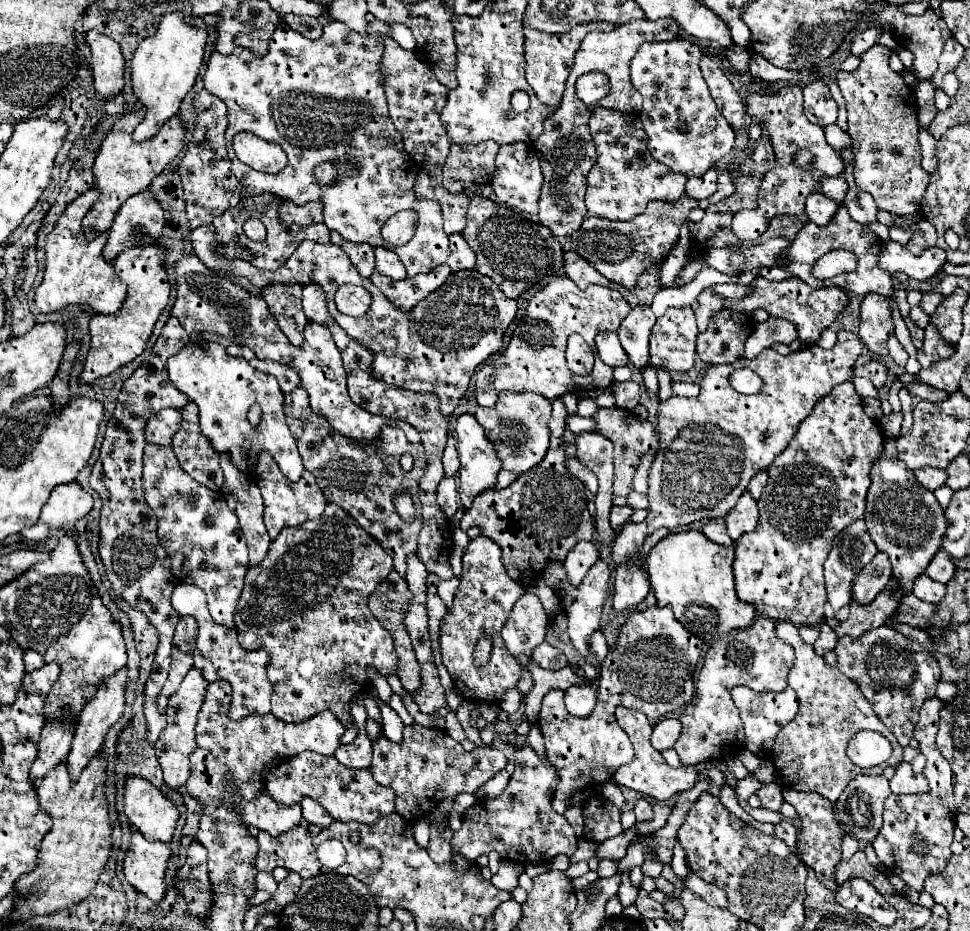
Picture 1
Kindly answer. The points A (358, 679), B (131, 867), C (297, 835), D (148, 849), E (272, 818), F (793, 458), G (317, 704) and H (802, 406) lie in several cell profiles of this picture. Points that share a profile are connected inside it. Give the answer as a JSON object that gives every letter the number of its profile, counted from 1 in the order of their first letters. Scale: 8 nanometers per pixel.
{"A":1,"B":2,"C":3,"D":2,"E":4,"F":5,"G":1,"H":6}

